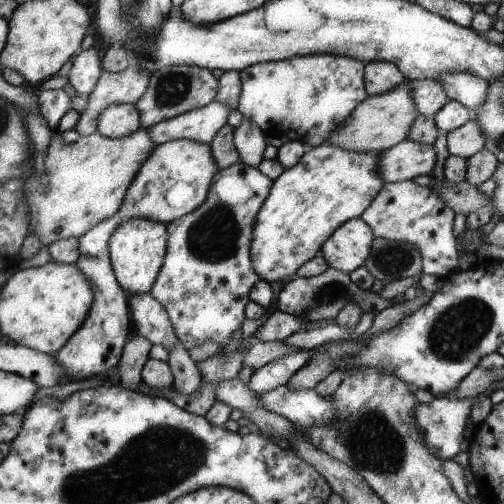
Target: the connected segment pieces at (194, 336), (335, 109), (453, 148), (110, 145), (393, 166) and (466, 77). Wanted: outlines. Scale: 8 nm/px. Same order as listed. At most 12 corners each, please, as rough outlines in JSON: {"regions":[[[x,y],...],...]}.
{"regions":[[[240,160],[167,225],[150,294],[188,352],[244,322],[274,181]],[[254,63],[237,109],[311,149],[367,98],[366,63]],[[471,119],[447,134],[450,155],[470,158],[485,148],[480,123]],[[150,130],[52,134],[25,184],[46,246],[123,207]],[[407,138],[378,154],[385,183],[428,175],[433,145]],[[454,71],[436,81],[471,110],[486,103],[489,82]]]}

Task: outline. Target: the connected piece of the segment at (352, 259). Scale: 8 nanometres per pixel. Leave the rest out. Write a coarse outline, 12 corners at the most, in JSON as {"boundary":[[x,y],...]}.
{"boundary":[[361,216],[332,233],[320,254],[350,274],[366,262],[375,237]]}

